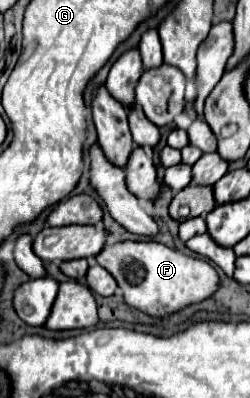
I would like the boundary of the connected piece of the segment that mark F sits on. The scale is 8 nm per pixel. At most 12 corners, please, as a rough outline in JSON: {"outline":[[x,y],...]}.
{"outline":[[155,240],[95,258],[125,302],[171,316],[219,290],[199,258]]}

